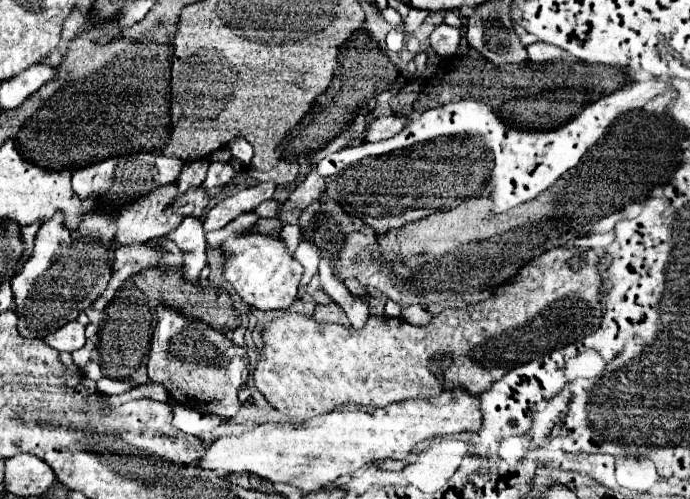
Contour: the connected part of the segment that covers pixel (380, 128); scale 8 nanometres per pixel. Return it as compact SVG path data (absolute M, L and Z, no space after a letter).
M382 116L375 119L367 129L367 141L382 141L400 133L407 125L402 116Z

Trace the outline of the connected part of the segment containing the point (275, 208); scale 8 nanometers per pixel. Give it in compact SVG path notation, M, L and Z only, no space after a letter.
M275 199L265 201L265 203L257 205L257 207L253 209L253 213L255 213L257 217L277 217L277 215L279 215L279 203L277 203Z

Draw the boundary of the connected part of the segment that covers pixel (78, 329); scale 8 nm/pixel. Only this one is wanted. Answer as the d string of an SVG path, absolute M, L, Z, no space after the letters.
M71 321L65 327L61 327L59 331L51 333L45 337L45 343L55 349L55 351L67 351L73 353L77 349L81 349L85 345L85 327L79 321Z

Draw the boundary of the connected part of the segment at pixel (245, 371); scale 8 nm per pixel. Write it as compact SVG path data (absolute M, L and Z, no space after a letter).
M157 305L155 311L157 325L147 363L149 379L153 383L161 383L175 403L189 403L191 407L205 409L209 415L217 415L221 419L233 417L241 407L237 399L239 389L249 377L249 359L245 349L207 323L185 317L167 305Z

